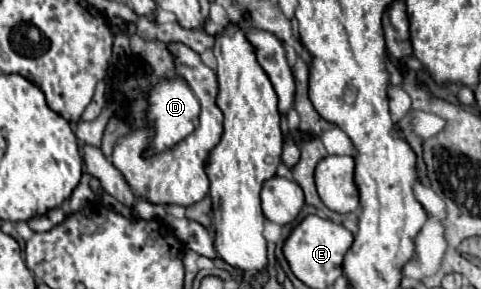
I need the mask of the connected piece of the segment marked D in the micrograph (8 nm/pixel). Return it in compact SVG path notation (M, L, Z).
M180 78L160 80L150 92L150 108L148 108L148 116L146 116L146 122L156 126L156 136L154 136L150 154L168 150L176 142L184 140L196 128L198 114L200 114L200 104L184 80L180 80Z

